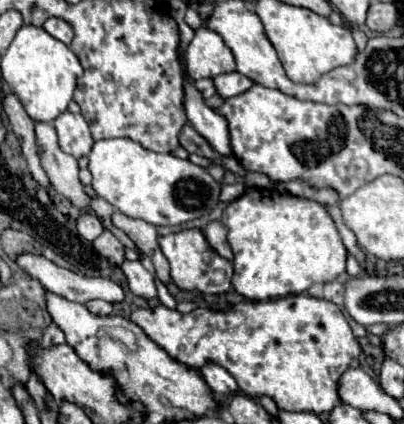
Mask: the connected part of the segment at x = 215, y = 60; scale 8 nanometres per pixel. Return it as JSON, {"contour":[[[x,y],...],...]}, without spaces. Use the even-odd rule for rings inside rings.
{"contour":[[[205,26],[195,30],[195,38],[191,40],[185,58],[187,72],[193,80],[215,78],[219,74],[235,70],[233,52],[225,46],[223,38],[217,32]]]}

